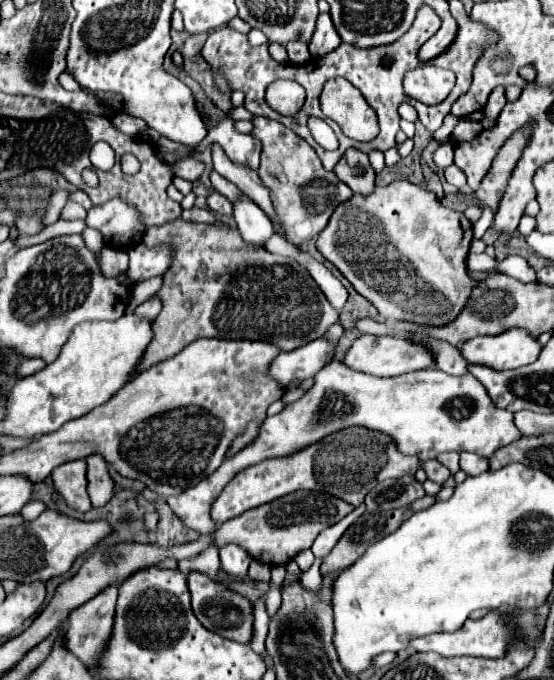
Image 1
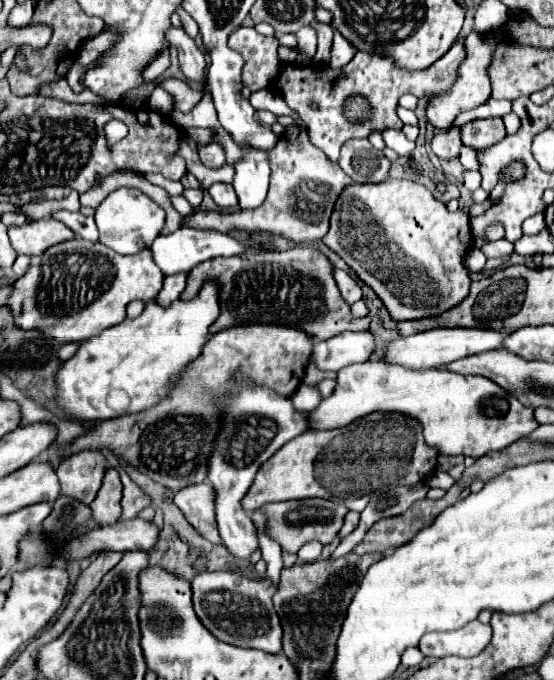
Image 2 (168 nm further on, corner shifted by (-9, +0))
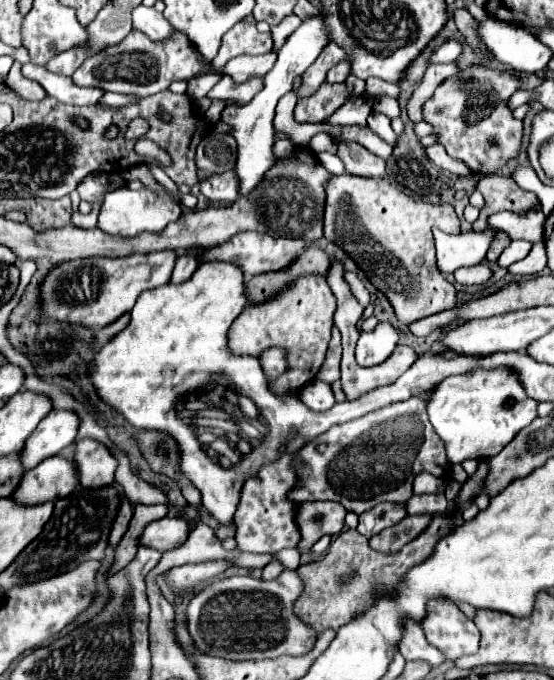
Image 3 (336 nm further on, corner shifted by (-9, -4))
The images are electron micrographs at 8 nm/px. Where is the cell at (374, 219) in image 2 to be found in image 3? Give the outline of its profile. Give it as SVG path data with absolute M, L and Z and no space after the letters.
M348 173L336 175L326 185L326 213L324 213L324 237L332 243L338 243L348 257L364 271L368 281L382 291L394 313L402 325L410 325L422 317L446 311L456 307L456 289L448 283L438 265L436 265L436 251L434 251L434 229L446 233L460 233L460 219L454 213L454 207L448 203L432 205L432 203L418 203L406 193L398 191L386 179L362 179Z

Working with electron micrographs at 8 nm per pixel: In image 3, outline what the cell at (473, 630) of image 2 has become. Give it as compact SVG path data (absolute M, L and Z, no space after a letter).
M430 605L430 617L422 621L422 629L428 643L448 661L478 651L478 627L454 605Z

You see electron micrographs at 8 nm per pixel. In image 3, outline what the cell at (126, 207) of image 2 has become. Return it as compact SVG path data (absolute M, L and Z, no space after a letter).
M128 187L110 191L102 203L100 215L98 215L98 229L110 235L120 235L120 237L136 237L144 231L162 231L168 223L176 221L180 217L182 209L178 203L170 201L168 197L164 199L162 195L156 195L152 189L144 187L138 191L132 191Z

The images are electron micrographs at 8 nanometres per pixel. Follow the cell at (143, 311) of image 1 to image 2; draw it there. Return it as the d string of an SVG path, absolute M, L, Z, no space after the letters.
M174 273L174 275L166 277L164 287L156 297L158 303L160 305L170 305L174 299L178 299L180 293L184 291L184 287L186 287L186 277L188 277L188 273Z

